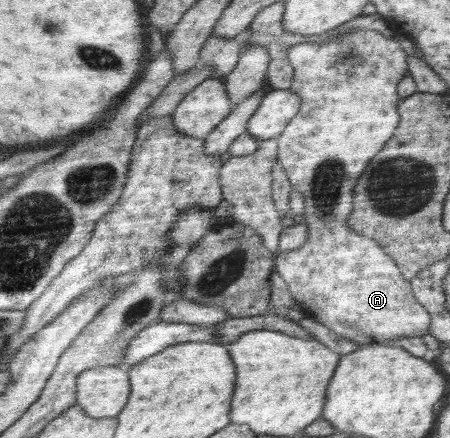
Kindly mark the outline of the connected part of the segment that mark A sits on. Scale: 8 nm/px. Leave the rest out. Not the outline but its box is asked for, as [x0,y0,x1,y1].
[272,29,431,346]

